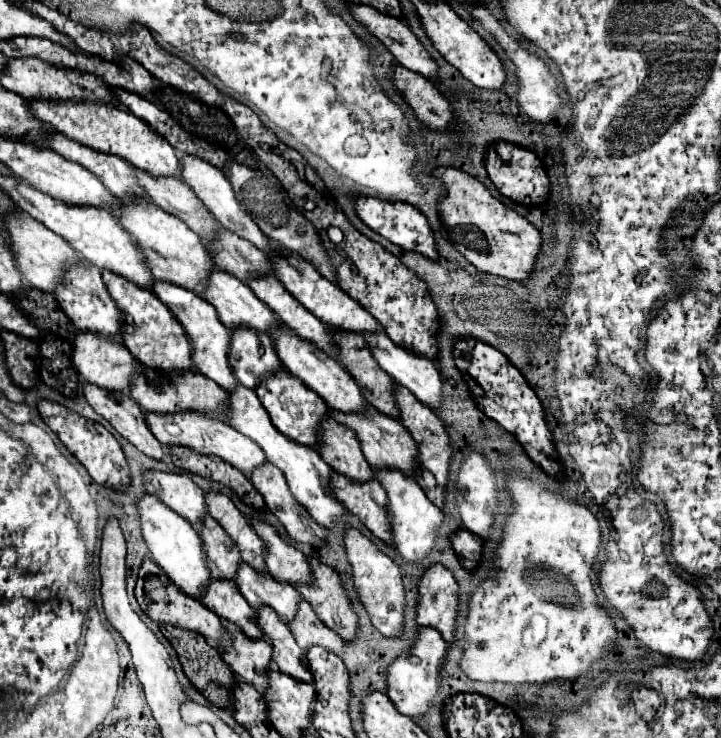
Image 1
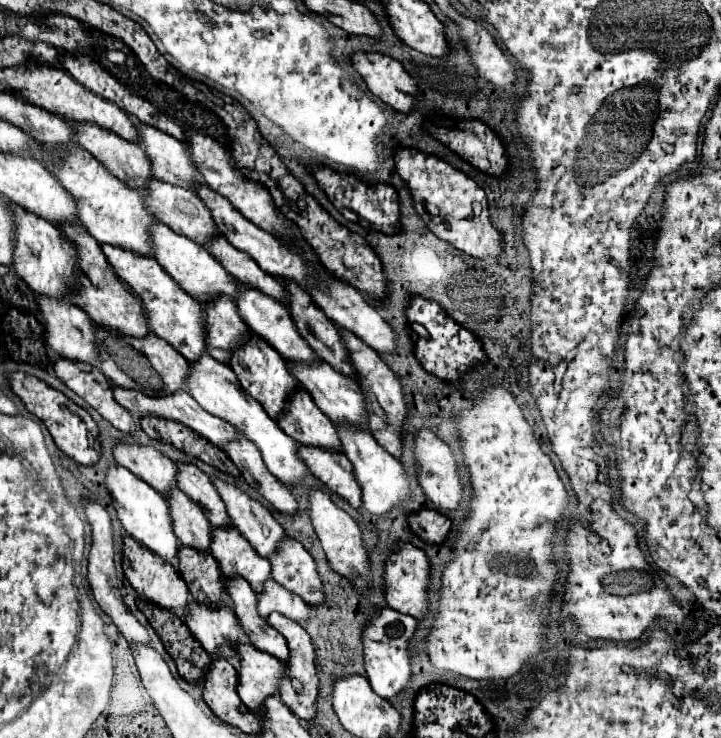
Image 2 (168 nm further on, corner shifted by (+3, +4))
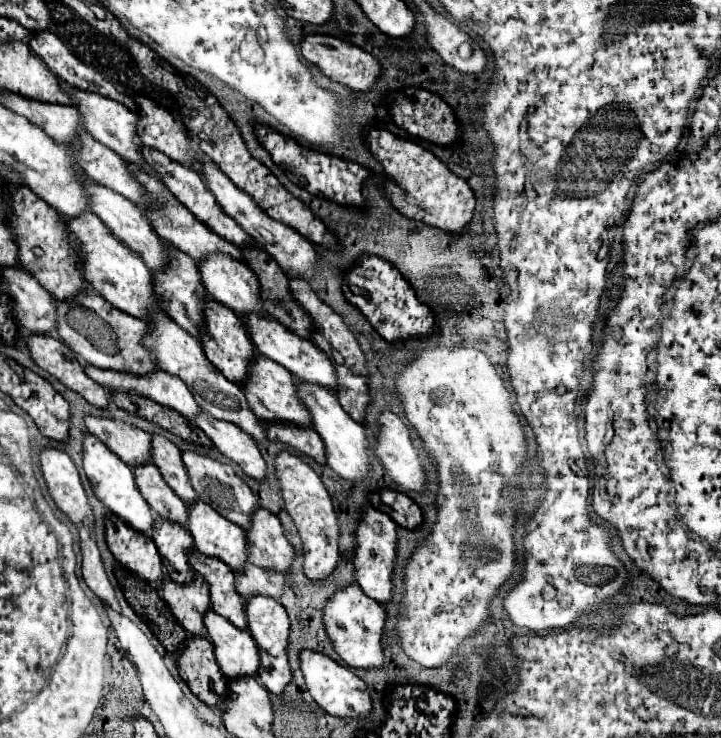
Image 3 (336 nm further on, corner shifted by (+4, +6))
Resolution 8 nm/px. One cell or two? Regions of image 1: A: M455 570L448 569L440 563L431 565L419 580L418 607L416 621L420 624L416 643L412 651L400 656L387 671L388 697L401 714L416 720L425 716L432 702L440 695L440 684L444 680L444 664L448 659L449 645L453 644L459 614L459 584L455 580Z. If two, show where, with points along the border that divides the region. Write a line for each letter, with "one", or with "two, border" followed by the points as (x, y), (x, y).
A: two, border (420, 627), (433, 627), (448, 645)

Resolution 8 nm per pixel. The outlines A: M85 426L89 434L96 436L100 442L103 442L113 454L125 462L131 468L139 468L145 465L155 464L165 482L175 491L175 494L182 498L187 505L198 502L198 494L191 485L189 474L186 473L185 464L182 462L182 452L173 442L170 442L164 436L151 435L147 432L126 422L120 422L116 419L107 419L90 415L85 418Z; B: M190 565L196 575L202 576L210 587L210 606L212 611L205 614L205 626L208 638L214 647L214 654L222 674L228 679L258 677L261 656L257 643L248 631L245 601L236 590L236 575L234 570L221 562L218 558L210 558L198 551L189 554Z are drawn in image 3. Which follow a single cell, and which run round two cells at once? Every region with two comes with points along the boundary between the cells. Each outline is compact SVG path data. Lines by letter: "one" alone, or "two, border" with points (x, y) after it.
A: two, border (152, 436), (151, 457), (154, 463)
B: two, border (212, 611), (216, 611), (236, 627), (247, 631)

